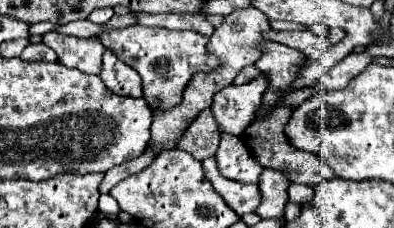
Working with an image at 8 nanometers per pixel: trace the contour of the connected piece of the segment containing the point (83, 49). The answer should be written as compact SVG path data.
M51 31L43 35L43 43L47 43L57 53L63 65L75 67L89 75L101 73L101 55L105 47L99 43L99 39L95 37L81 39L75 35L63 35L63 33Z

